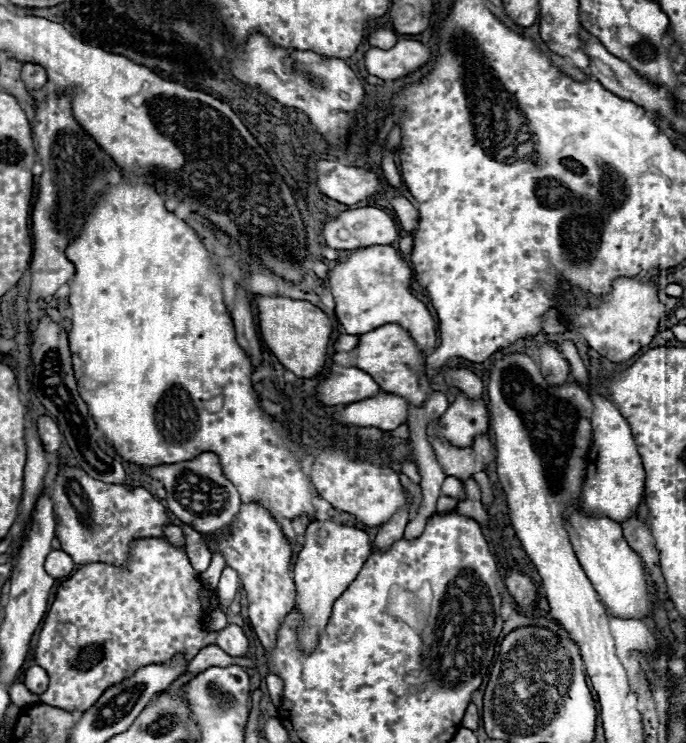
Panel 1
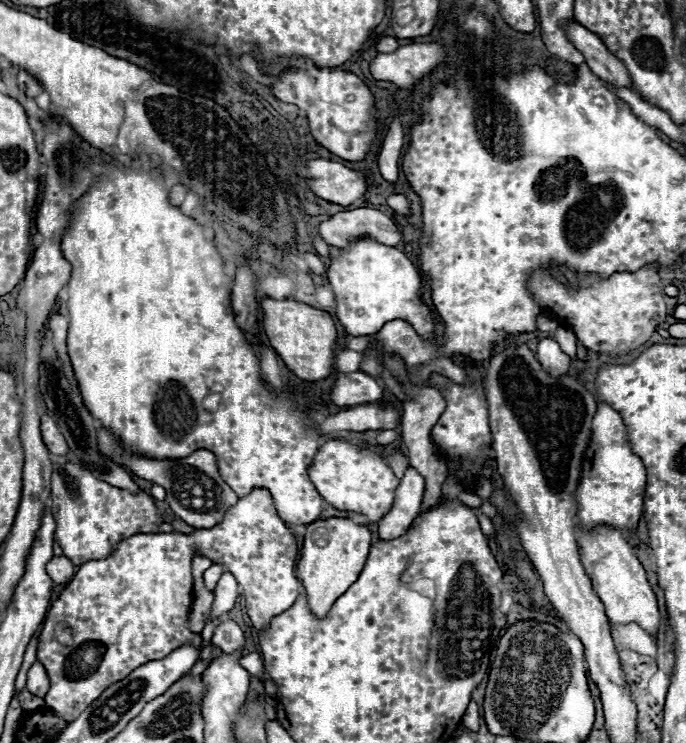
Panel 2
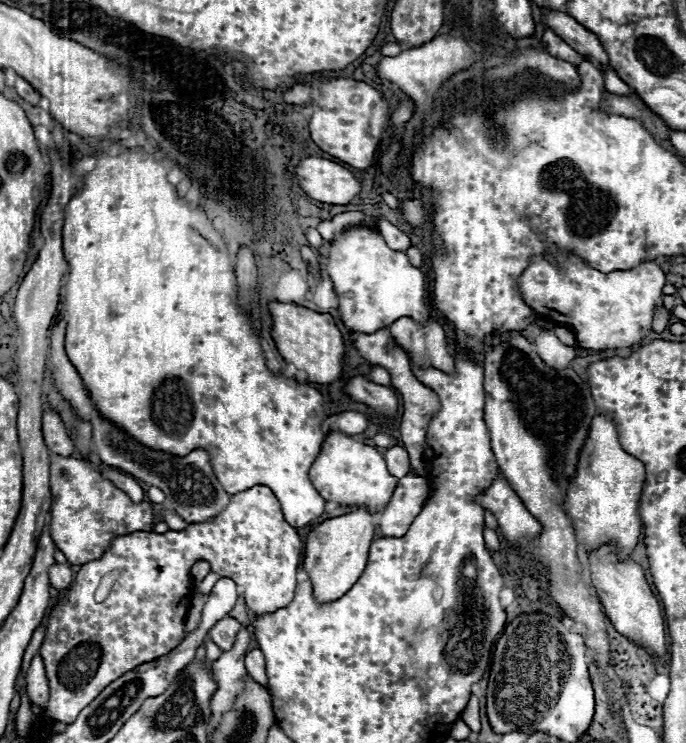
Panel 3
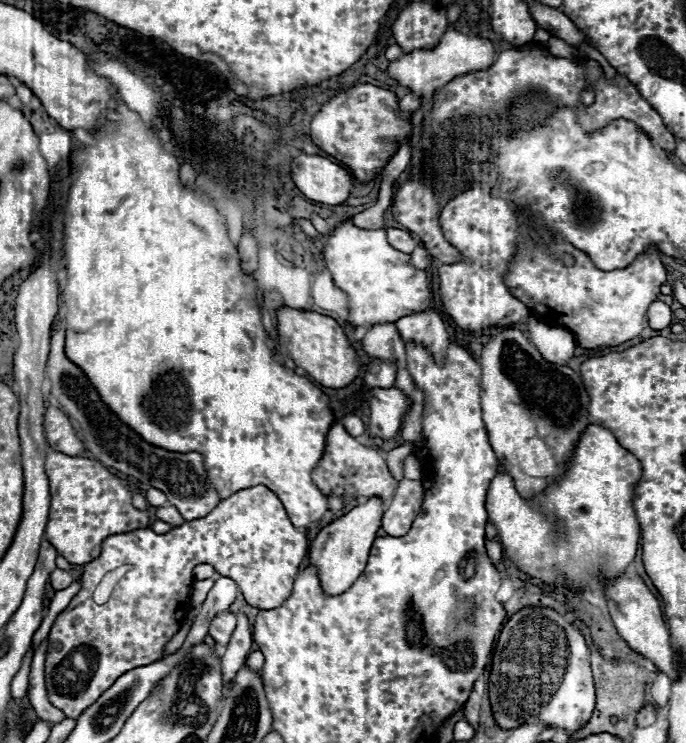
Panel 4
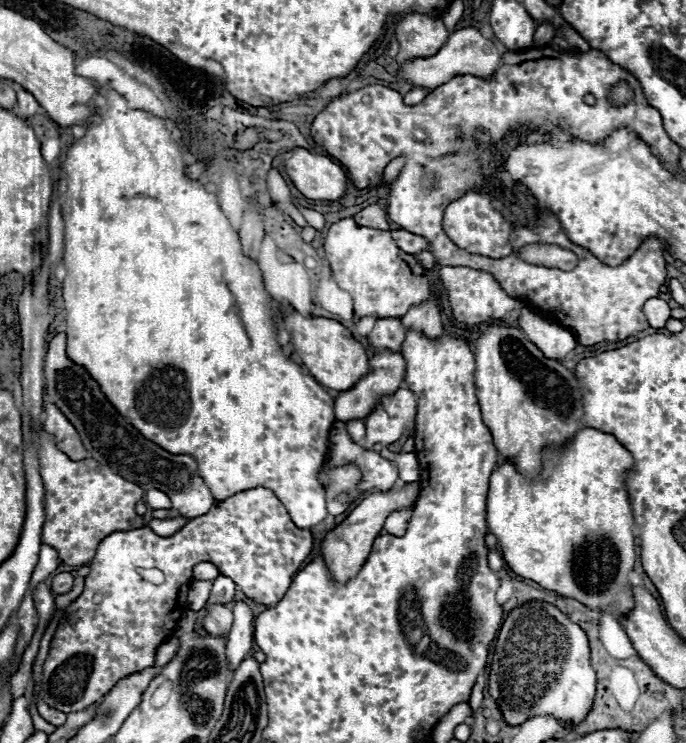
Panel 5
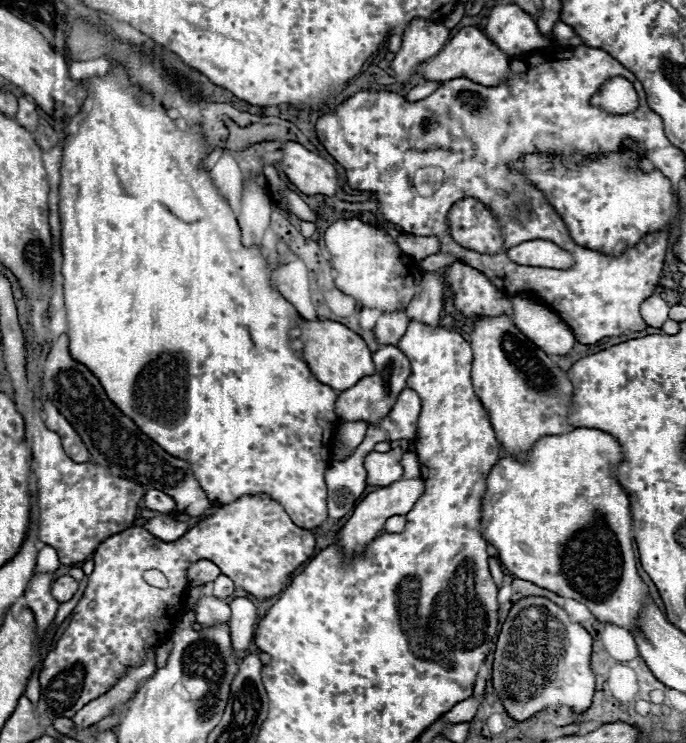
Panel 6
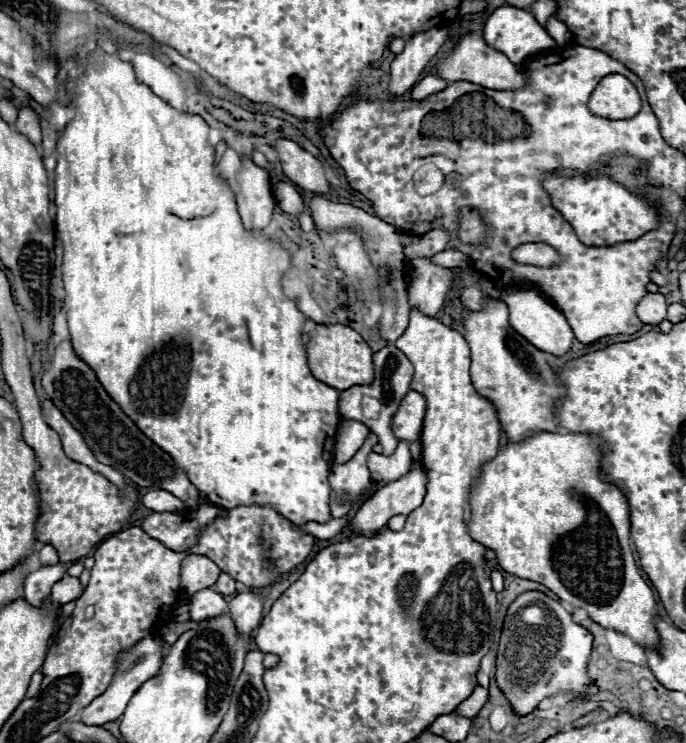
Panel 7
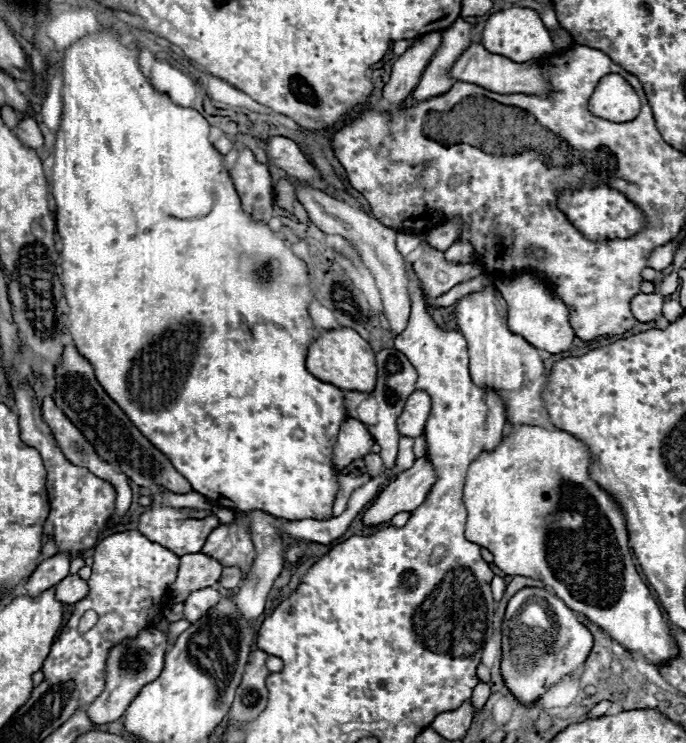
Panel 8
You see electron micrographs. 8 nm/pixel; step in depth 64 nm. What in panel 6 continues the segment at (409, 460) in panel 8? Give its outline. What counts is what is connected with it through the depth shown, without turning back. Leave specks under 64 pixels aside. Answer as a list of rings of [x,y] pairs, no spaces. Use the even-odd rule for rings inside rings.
[[[392,448],[390,452],[370,452],[364,458],[364,466],[368,470],[368,486],[388,486],[402,478],[402,456],[406,448]]]

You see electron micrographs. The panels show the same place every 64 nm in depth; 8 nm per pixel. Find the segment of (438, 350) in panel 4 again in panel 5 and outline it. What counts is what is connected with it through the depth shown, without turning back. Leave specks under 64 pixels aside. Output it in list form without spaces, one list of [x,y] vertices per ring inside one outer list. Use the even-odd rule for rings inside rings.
[[[434,290],[430,292],[430,298],[426,302],[410,306],[408,314],[404,314],[402,318],[404,318],[404,328],[406,330],[416,328],[430,338],[438,338],[442,334],[442,320],[440,320],[440,310],[436,306]]]

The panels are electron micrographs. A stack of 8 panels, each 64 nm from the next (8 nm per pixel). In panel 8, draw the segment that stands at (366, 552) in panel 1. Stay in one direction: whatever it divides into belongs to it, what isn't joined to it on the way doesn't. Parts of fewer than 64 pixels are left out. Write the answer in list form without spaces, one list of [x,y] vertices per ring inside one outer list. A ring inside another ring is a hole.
[[[428,456],[418,458],[412,468],[404,470],[380,492],[374,504],[364,512],[362,522],[366,526],[376,526],[388,522],[392,516],[396,516],[396,512],[414,512],[420,504],[424,504],[436,480],[438,474]]]

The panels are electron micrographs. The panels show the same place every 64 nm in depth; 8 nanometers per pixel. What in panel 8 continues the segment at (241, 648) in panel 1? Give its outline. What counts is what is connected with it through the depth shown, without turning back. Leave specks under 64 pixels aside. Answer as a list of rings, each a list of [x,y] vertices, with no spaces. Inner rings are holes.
[[[214,588],[194,590],[184,602],[184,620],[196,622],[204,612],[208,612],[208,608],[212,608],[212,604],[216,604],[216,600],[220,600],[220,592]]]

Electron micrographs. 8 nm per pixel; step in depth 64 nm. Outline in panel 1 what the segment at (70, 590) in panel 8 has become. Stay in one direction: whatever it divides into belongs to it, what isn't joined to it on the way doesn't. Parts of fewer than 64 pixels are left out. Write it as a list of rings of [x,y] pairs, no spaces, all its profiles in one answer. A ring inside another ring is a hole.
[[[52,550],[46,558],[46,564],[44,564],[46,572],[54,578],[54,580],[62,580],[62,578],[68,578],[74,570],[74,562],[72,558],[62,552],[62,550]]]

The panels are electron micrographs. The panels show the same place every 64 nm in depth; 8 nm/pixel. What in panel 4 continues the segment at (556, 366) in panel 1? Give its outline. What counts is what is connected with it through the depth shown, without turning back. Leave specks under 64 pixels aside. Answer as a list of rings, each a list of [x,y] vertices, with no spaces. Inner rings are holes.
[[[528,316],[526,328],[530,340],[536,344],[536,348],[546,360],[552,360],[554,364],[566,364],[574,356],[576,342],[568,330],[546,326],[536,316]]]

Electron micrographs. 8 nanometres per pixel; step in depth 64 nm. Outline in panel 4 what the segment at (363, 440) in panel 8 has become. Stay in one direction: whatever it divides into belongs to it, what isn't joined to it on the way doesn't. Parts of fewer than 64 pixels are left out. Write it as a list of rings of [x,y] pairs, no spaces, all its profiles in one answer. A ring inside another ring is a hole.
[[[350,414],[350,416],[344,416],[344,418],[338,418],[336,422],[342,422],[344,424],[344,428],[348,430],[348,434],[350,436],[360,436],[360,434],[364,434],[364,422],[358,418],[358,416],[354,416],[354,414]]]

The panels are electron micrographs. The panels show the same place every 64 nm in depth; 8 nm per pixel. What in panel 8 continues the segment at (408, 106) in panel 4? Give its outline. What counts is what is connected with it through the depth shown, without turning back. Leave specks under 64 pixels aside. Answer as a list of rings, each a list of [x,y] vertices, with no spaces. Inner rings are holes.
[[[458,18],[450,28],[442,32],[442,44],[428,62],[428,66],[424,68],[420,82],[412,92],[416,102],[442,96],[452,88],[456,80],[450,76],[450,68],[460,58],[460,54],[470,46],[472,28],[474,28],[472,24]]]

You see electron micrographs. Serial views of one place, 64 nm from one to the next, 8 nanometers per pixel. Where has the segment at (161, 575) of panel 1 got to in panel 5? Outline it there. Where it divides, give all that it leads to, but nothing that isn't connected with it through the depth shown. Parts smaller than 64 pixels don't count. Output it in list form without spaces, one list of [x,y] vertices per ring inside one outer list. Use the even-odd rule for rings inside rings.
[[[252,488],[246,492],[238,492],[236,496],[218,502],[210,508],[208,514],[192,518],[180,532],[176,532],[170,538],[156,536],[148,526],[138,530],[124,530],[114,532],[106,536],[96,556],[90,562],[90,574],[86,576],[84,592],[76,598],[76,602],[70,604],[64,618],[58,624],[58,630],[54,634],[54,640],[50,644],[48,658],[44,662],[42,672],[42,700],[64,714],[72,714],[78,710],[88,708],[88,704],[94,704],[102,700],[122,678],[154,666],[154,654],[162,642],[166,642],[178,620],[188,610],[188,596],[193,578],[192,570],[198,562],[212,562],[220,568],[220,572],[236,582],[242,592],[252,598],[258,604],[278,604],[284,592],[290,588],[292,578],[300,564],[308,558],[312,552],[314,540],[310,530],[300,530],[288,516],[286,508],[280,504],[280,500],[266,488]],[[146,568],[158,568],[164,572],[166,582],[160,586],[154,586],[146,582],[140,576],[140,570]],[[100,594],[102,602],[94,604],[93,597]]]

